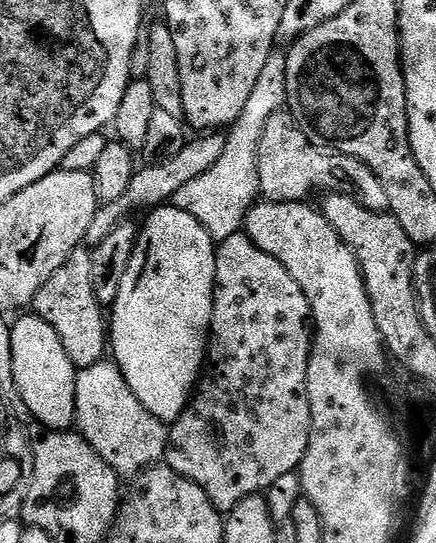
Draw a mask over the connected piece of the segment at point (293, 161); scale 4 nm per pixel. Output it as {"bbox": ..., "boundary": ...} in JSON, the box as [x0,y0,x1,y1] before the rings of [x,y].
{"bbox":[258,109,390,211],"boundary":[[[285,109],[275,112],[272,120],[264,124],[264,136],[260,136],[260,148],[258,149],[258,188],[261,197],[267,202],[304,202],[311,197],[309,194],[313,190],[322,190],[321,192],[352,196],[352,200],[364,204],[364,208],[384,211],[389,211],[390,208],[388,192],[384,192],[384,184],[380,184],[372,168],[368,168],[352,156],[339,154],[336,150],[327,150],[325,146],[312,144],[312,140],[304,136],[296,120]]]}

